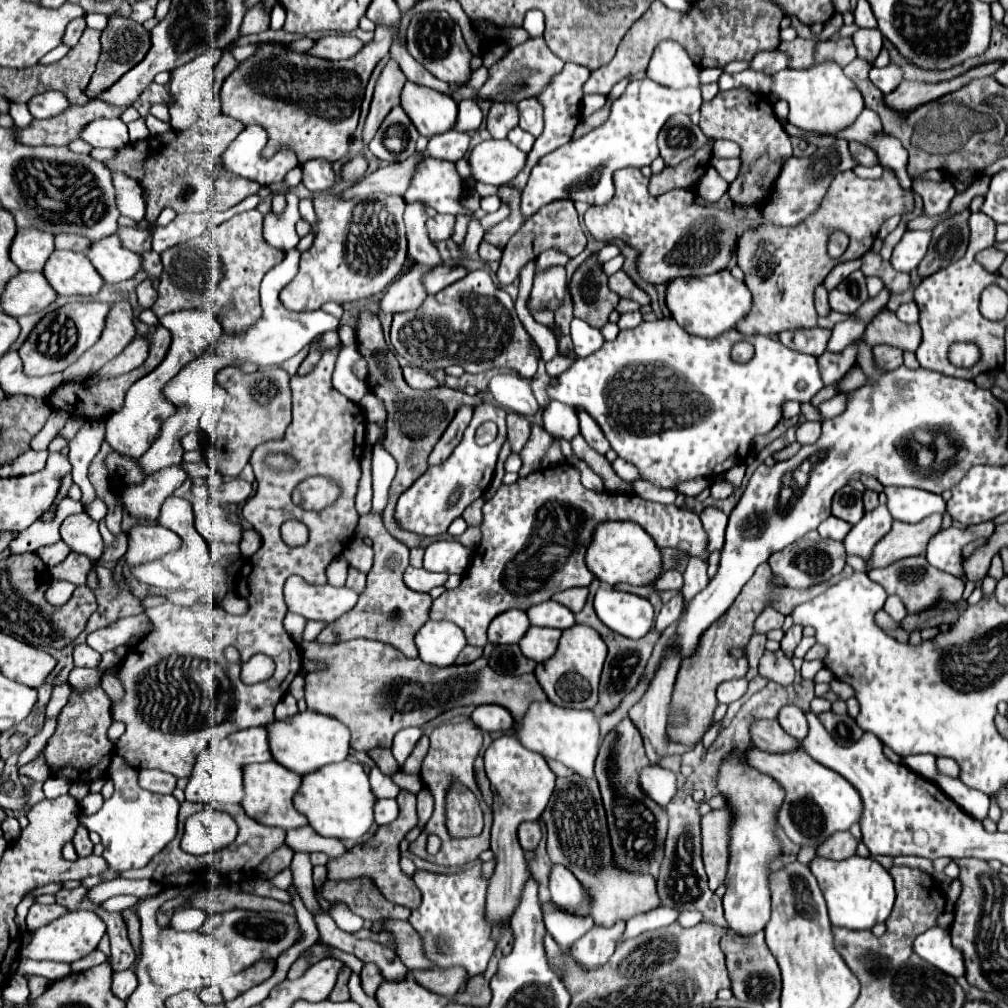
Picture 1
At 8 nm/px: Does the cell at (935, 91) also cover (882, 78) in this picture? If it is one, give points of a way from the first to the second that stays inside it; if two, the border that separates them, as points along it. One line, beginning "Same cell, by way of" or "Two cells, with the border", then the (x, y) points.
Two cells, with the border (884, 96), (888, 95), (889, 93), (892, 93), (904, 80)

